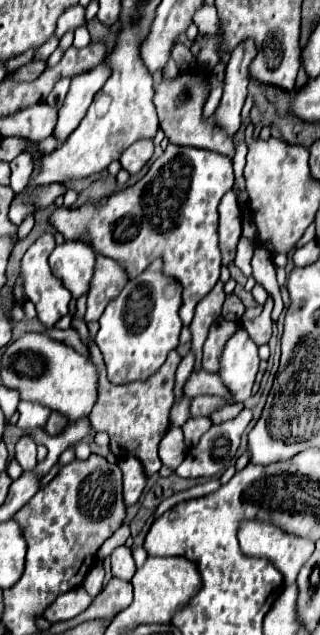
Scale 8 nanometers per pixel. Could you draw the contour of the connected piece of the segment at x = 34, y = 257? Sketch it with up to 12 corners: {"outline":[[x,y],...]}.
{"outline":[[51,233],[21,261],[25,293],[37,319],[53,327],[69,313],[71,293],[51,275]]}

